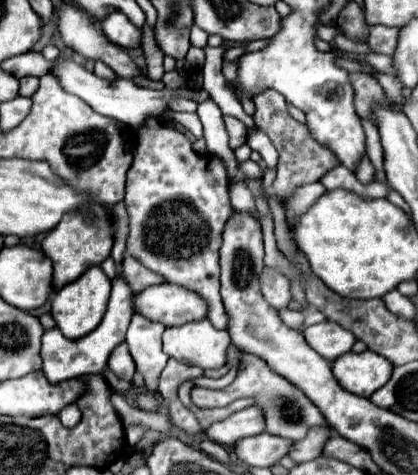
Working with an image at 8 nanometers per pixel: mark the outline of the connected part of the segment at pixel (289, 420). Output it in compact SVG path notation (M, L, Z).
M244 353L242 355L242 367L234 379L234 383L230 383L226 389L202 389L202 387L194 387L192 389L192 401L196 407L226 407L236 399L244 399L244 397L252 397L254 405L262 409L264 413L264 421L266 421L266 433L270 435L278 435L290 441L300 441L306 437L306 433L314 427L322 427L328 425L326 419L322 417L320 409L296 387L292 385L288 379L284 379L282 375L274 373L264 359Z

